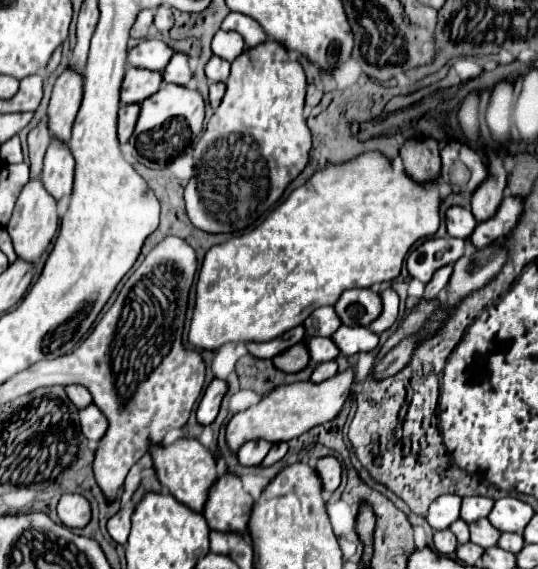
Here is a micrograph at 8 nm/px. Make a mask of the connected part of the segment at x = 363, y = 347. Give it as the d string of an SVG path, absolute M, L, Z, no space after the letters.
M340 326L334 336L334 344L340 348L342 354L358 354L370 352L378 346L378 336L364 326Z

